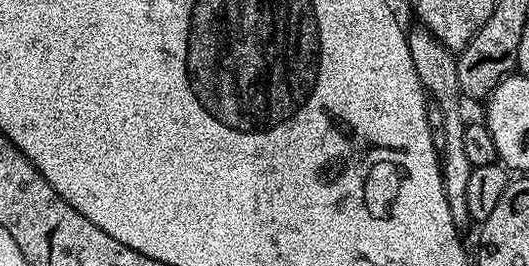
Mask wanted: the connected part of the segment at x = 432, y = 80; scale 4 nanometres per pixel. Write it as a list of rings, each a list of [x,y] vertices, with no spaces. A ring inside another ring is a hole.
[[[417,23],[414,26],[414,29],[410,28],[407,33],[407,47],[411,51],[411,63],[415,63],[415,75],[419,75],[419,83],[425,89],[426,94],[439,105],[439,110],[443,113],[443,133],[446,136],[446,145],[439,150],[441,178],[445,181],[445,194],[447,195],[447,203],[451,207],[451,219],[458,227],[465,227],[465,225],[470,224],[469,212],[467,211],[467,179],[471,179],[471,171],[474,165],[471,163],[471,159],[467,159],[467,154],[463,151],[463,131],[467,121],[466,118],[461,118],[463,94],[459,87],[457,57],[454,50],[448,49],[443,43],[439,43],[439,39],[435,39],[435,35],[424,25]]]

